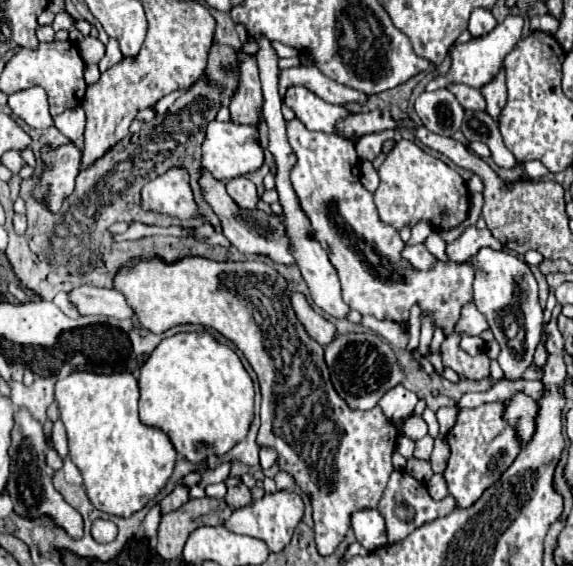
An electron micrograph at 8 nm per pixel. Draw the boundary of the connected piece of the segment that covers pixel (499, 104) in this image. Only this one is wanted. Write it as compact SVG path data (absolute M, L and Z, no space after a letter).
M501 68L499 74L481 88L483 98L487 100L487 114L497 120L497 114L501 114L507 98L507 88L505 88L505 70Z

